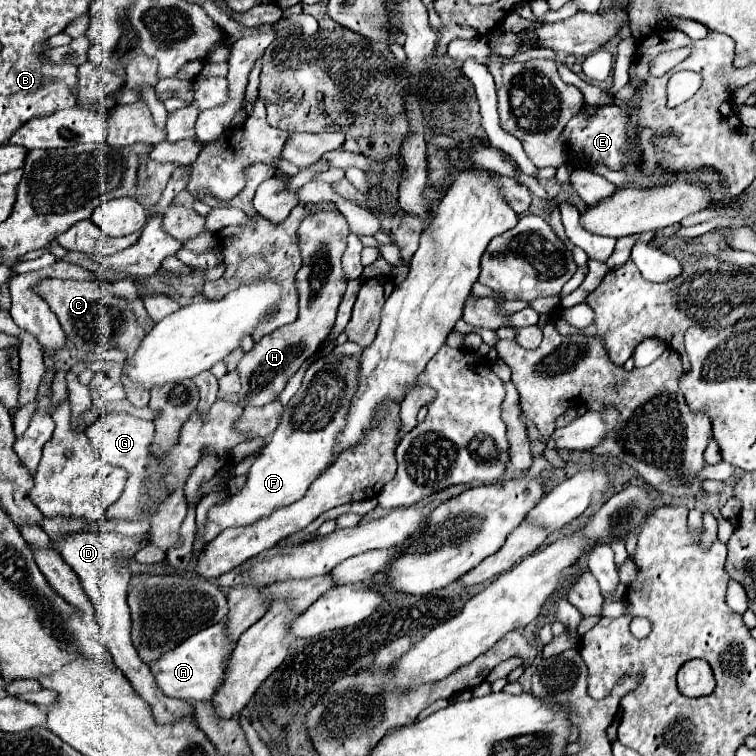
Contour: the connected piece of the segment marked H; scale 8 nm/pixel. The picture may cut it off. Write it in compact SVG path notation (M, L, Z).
M324 205L322 211L308 215L298 229L298 243L302 251L302 267L296 275L298 293L300 293L300 313L298 319L290 325L278 327L270 335L264 335L250 353L242 357L238 363L238 373L242 379L240 397L246 405L262 407L272 403L278 393L284 389L288 377L292 377L300 365L312 357L318 345L328 337L334 327L338 305L344 297L348 279L342 271L342 253L346 251L346 237L350 229L344 215L330 205Z

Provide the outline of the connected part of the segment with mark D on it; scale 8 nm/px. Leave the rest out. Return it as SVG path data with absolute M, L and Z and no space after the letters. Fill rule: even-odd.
M108 531L76 533L76 535L68 535L68 537L62 537L62 539L56 541L62 559L76 571L76 575L80 577L80 583L84 587L84 593L94 603L102 641L104 641L106 649L110 651L110 655L114 657L116 667L120 667L120 671L130 681L132 689L152 707L152 717L156 719L156 723L174 723L176 719L184 719L184 715L192 715L192 707L182 699L168 699L160 691L160 687L156 687L156 679L154 679L150 667L140 661L136 649L132 647L132 641L130 641L130 609L128 609L128 603L126 603L128 583L132 579L132 573L122 567L124 559L120 559L120 561L112 559L112 555L132 557L146 543L148 543L148 535L124 537L124 535L108 533Z

